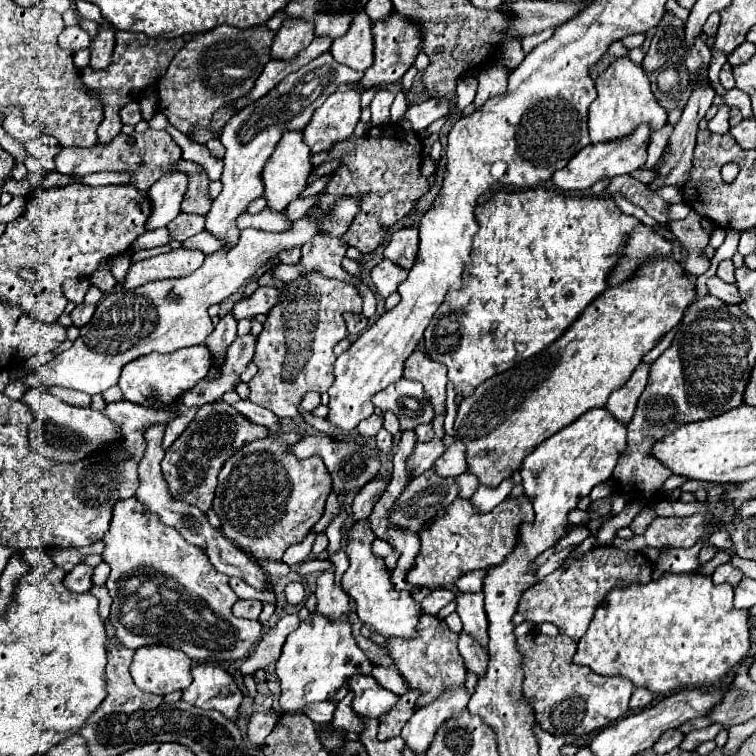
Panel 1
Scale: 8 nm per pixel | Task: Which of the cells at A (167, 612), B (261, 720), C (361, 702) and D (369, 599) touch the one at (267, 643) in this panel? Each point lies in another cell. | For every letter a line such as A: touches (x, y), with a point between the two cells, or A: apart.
A: touches (253, 647)
B: apart
C: apart
D: apart

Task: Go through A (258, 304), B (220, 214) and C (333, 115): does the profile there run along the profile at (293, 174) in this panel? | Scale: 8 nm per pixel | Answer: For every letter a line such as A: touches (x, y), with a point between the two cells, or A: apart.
A: apart
B: touches (271, 154)
C: touches (306, 144)

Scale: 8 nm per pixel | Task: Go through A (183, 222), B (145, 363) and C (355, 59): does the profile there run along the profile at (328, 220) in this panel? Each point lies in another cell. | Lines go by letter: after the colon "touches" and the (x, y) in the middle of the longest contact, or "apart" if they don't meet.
A: apart
B: touches (156, 352)
C: apart

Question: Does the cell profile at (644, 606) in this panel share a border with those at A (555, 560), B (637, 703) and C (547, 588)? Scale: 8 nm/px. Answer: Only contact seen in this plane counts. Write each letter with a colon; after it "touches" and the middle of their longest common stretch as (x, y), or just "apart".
A: apart
B: touches (646, 688)
C: touches (605, 600)

